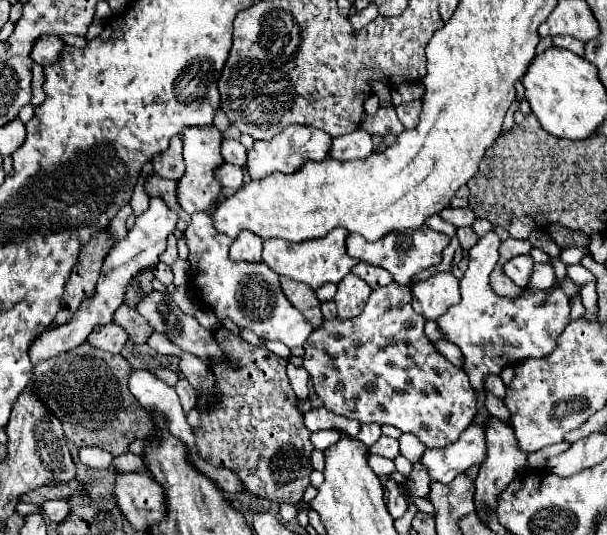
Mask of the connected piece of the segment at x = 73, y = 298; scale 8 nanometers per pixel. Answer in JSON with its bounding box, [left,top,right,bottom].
[53,232,111,324]

